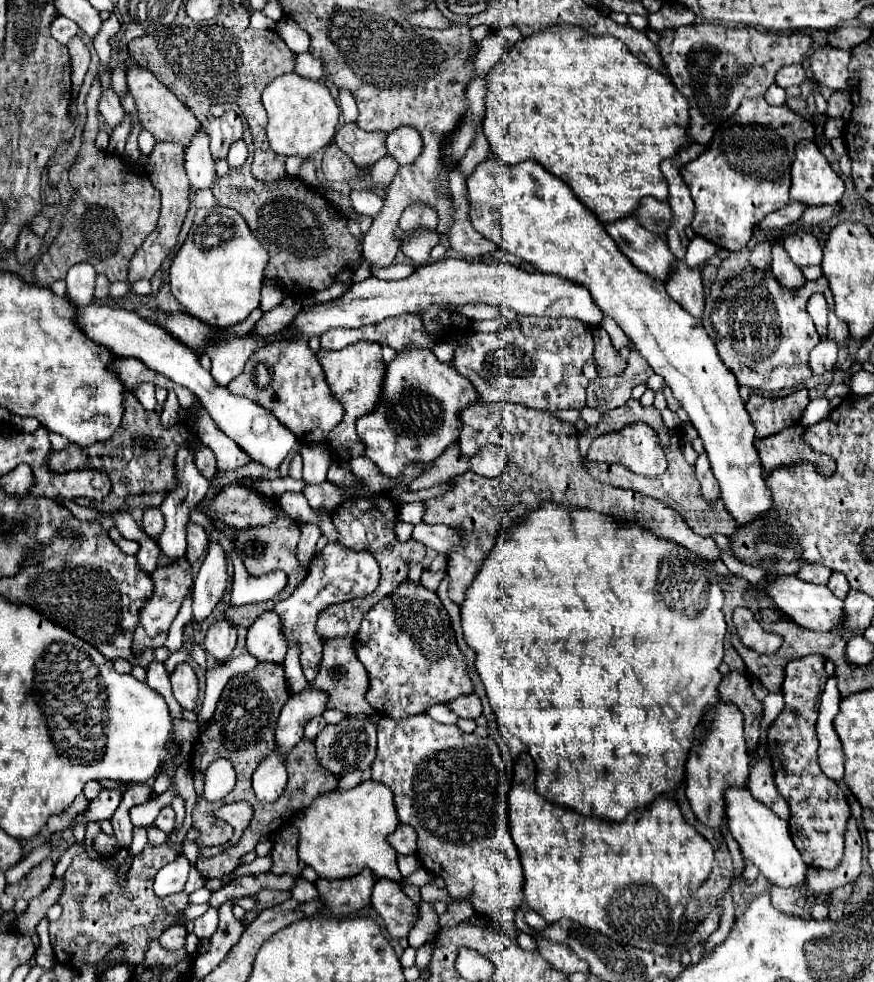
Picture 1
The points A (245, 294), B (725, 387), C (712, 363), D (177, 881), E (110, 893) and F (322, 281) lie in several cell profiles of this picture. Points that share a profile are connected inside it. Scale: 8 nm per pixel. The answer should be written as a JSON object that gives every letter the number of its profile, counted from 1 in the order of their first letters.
{"A":1,"B":2,"C":2,"D":3,"E":4,"F":5}

